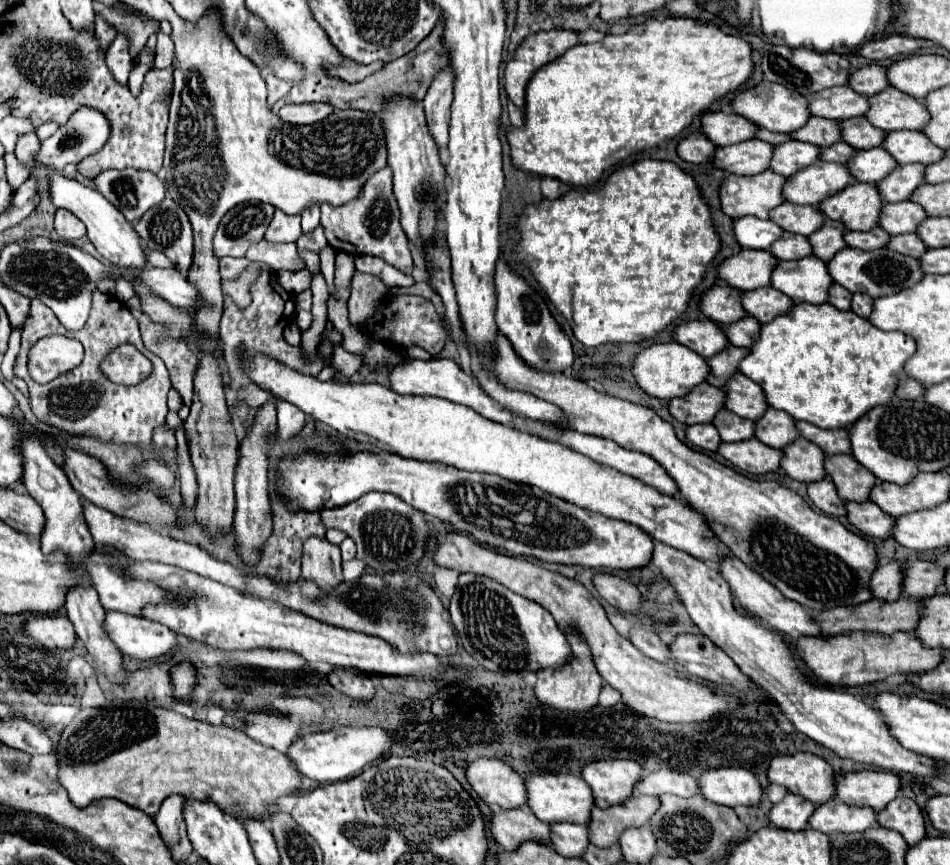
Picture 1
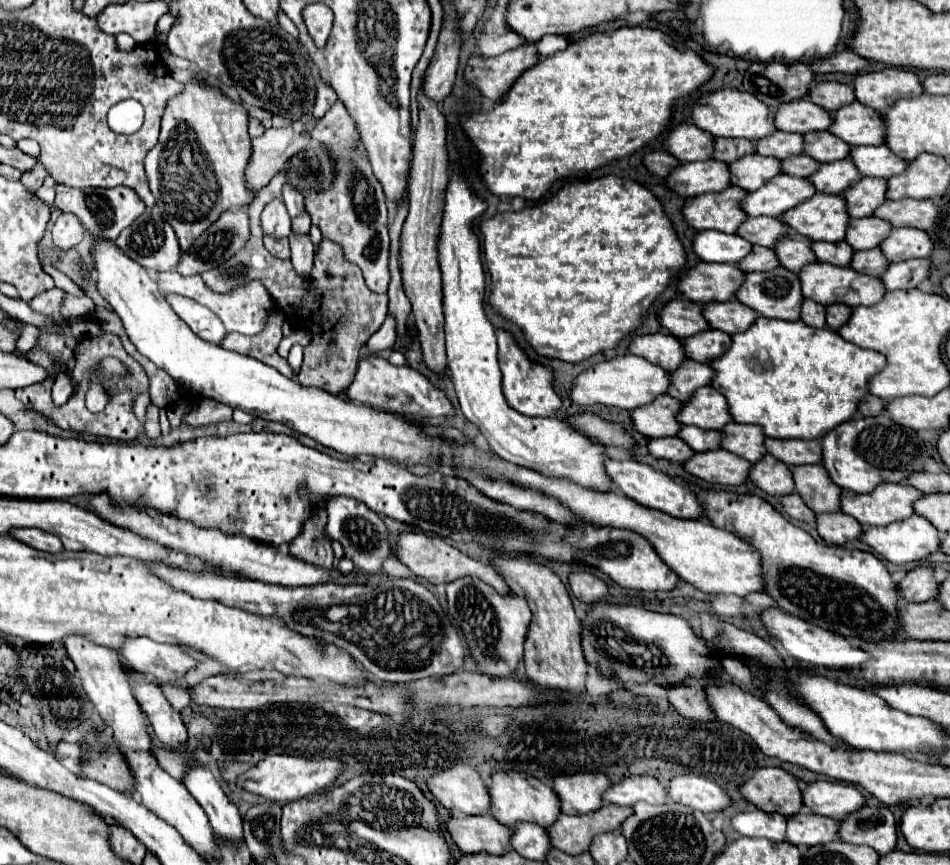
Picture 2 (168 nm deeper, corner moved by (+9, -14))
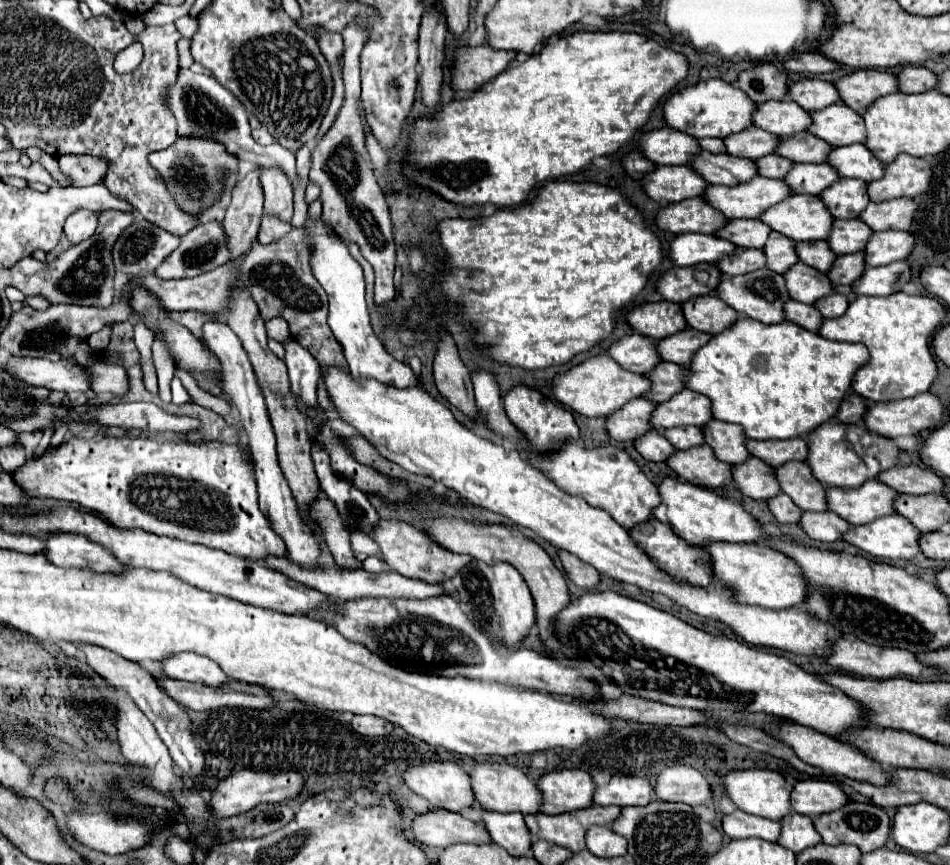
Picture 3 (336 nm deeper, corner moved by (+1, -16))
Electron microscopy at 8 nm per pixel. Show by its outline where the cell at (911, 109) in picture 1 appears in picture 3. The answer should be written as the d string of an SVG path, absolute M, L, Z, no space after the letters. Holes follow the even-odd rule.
M833 104L815 112L809 112L811 124L807 132L825 140L831 146L847 146L865 142L865 124L861 116L845 104Z

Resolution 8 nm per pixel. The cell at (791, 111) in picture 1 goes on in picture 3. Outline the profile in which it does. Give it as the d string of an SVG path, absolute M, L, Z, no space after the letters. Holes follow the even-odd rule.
M711 78L705 82L697 82L693 86L687 86L679 92L675 92L665 104L663 104L663 120L669 128L685 132L693 138L725 138L733 132L741 132L745 128L751 128L751 114L753 114L753 100L745 96L737 86L727 84L719 78Z

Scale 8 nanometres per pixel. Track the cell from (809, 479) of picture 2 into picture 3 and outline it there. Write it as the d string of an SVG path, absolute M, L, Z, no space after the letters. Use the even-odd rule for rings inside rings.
M787 462L775 470L781 492L785 492L801 510L827 510L825 488L809 472L805 462Z

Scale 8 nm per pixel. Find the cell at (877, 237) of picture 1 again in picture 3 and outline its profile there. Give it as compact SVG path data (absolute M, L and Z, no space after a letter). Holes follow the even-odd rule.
M821 240L795 242L795 252L803 264L807 264L819 272L827 272L829 264L833 264L833 260L837 258L837 256L833 256L833 252L829 252L829 248L825 248L825 242L821 242Z

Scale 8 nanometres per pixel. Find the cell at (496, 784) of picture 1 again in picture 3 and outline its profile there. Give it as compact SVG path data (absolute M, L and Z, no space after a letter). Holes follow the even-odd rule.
M455 762L411 764L403 772L403 782L429 804L457 812L475 804L469 776Z

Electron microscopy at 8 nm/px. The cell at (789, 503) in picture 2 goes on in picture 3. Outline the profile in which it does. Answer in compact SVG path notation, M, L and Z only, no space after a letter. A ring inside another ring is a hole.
M777 494L769 498L767 506L777 522L797 522L801 518L801 508L797 508L785 494Z

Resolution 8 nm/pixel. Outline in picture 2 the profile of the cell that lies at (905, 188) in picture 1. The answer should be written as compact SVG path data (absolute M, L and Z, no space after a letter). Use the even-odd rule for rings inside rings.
M861 178L845 190L845 200L849 204L851 218L867 218L887 200L887 180L885 178Z

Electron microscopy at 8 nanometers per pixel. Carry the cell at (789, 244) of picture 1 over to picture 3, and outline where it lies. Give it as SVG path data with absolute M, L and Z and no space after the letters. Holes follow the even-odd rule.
M735 248L735 252L731 252L729 256L723 256L715 266L721 268L723 274L739 276L745 272L753 272L755 268L765 268L765 254L753 248L747 248L747 250Z

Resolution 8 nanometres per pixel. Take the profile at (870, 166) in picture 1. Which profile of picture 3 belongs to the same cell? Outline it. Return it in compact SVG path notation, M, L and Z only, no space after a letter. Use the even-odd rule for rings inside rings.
M825 162L821 164L793 164L783 182L791 188L793 194L821 194L837 174Z

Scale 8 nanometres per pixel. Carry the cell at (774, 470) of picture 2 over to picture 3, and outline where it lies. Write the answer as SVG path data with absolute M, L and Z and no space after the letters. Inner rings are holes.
M753 456L743 464L733 466L731 474L733 474L733 482L737 484L737 490L743 496L755 500L767 500L769 496L779 494L777 478L773 476L773 470L767 464L761 464L761 460Z

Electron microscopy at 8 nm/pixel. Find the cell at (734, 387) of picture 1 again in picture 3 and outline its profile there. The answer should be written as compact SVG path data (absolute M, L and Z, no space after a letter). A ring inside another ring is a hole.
M681 390L671 396L671 400L661 402L655 406L649 424L655 430L675 428L675 426L703 426L705 420L711 420L709 416L709 400L697 392Z

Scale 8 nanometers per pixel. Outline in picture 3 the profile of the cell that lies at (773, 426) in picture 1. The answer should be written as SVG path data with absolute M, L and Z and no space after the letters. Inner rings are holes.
M709 420L705 426L701 426L701 432L705 436L705 444L711 446L717 460L741 464L749 458L749 452L745 452L745 436L741 436L741 426Z

